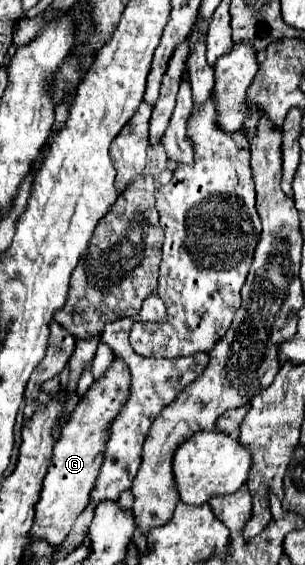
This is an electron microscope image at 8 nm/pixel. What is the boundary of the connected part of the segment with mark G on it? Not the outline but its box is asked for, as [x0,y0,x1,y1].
[28,359,130,547]

